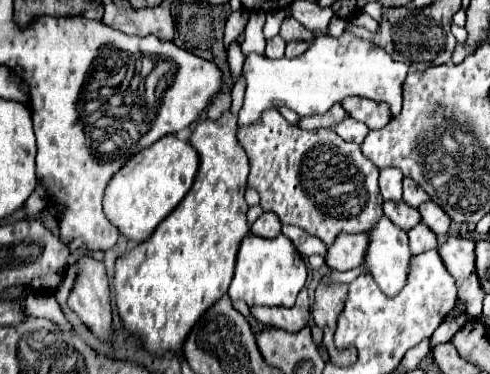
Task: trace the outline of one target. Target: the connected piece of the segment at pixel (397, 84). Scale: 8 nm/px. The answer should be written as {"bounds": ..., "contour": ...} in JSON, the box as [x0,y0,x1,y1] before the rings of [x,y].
{"bounds":[238,32,407,127],"contour":[[[345,32],[339,38],[317,36],[309,50],[297,58],[271,60],[267,56],[249,54],[243,66],[247,80],[245,106],[238,113],[238,126],[245,127],[259,120],[261,112],[285,104],[299,116],[325,114],[333,104],[347,96],[361,96],[373,102],[389,104],[393,116],[401,112],[401,84],[407,76],[407,66],[391,60],[377,44]]]}

